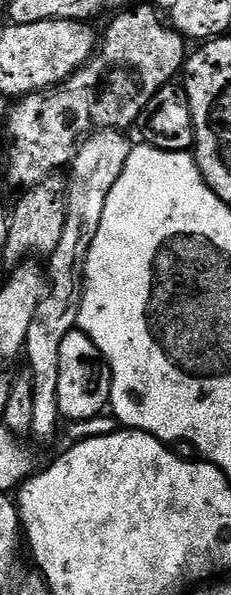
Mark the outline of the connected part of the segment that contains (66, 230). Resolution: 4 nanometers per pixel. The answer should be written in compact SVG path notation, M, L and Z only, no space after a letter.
M114 128L97 130L77 147L67 169L68 201L66 202L66 226L62 226L62 239L58 242L58 250L54 250L46 264L48 277L48 293L42 302L38 302L38 310L34 310L34 318L30 321L30 330L26 334L24 352L28 356L28 366L34 386L34 426L31 439L52 440L62 428L62 417L58 406L58 350L62 350L62 338L70 334L80 323L80 299L84 297L84 267L88 261L88 251L94 242L94 234L98 234L98 226L102 226L102 214L106 210L106 198L118 182L122 170L126 166L126 158L132 153L133 141L127 140L123 131Z

